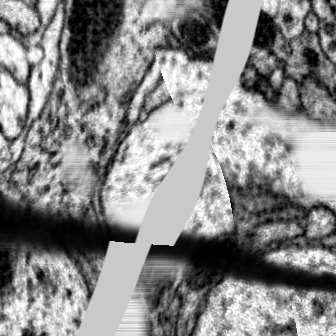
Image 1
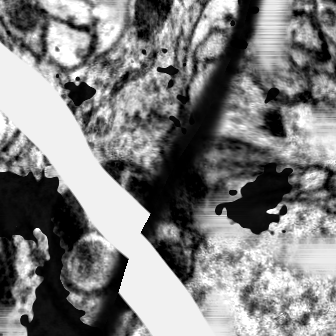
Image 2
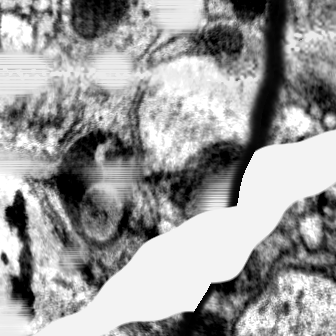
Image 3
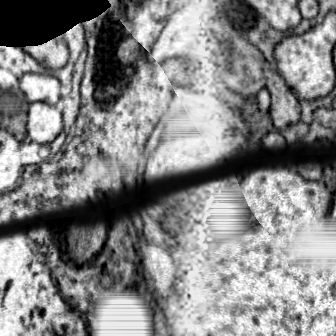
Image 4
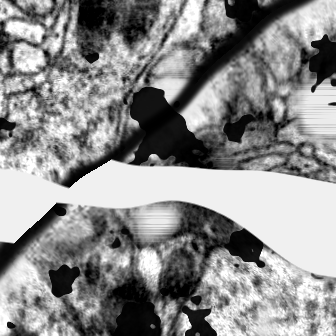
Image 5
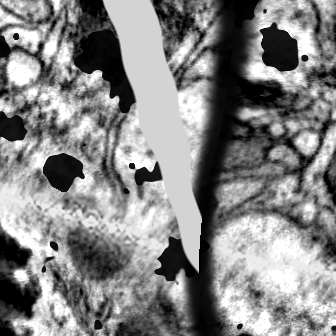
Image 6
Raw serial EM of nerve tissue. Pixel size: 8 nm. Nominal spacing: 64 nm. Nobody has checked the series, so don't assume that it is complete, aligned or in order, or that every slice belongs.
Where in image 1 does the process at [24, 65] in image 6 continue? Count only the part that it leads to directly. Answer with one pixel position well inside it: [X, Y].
[13, 103]

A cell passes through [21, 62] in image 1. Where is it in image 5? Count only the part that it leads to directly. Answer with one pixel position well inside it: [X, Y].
[30, 31]

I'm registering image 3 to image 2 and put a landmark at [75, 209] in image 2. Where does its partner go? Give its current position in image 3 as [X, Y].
[82, 161]

